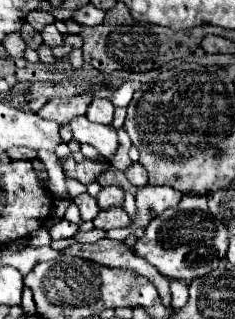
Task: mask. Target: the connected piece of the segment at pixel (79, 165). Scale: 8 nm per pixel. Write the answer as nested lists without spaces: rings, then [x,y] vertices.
[[[72,155],[64,161],[60,161],[62,165],[62,171],[66,177],[72,177],[84,185],[92,183],[96,179],[96,175],[104,169],[104,163],[106,159],[98,159],[98,161],[92,161],[92,159],[86,159],[86,157],[78,157],[78,155]]]

